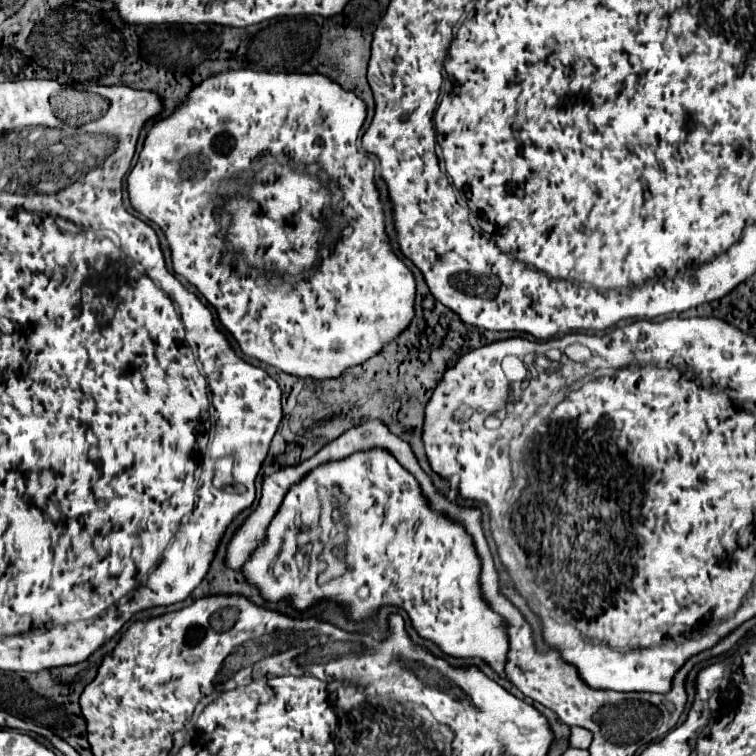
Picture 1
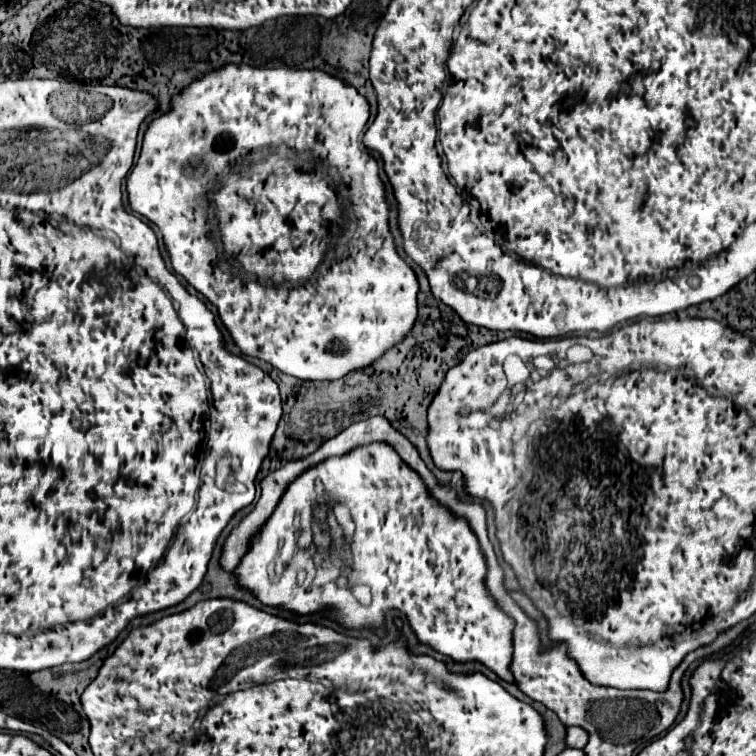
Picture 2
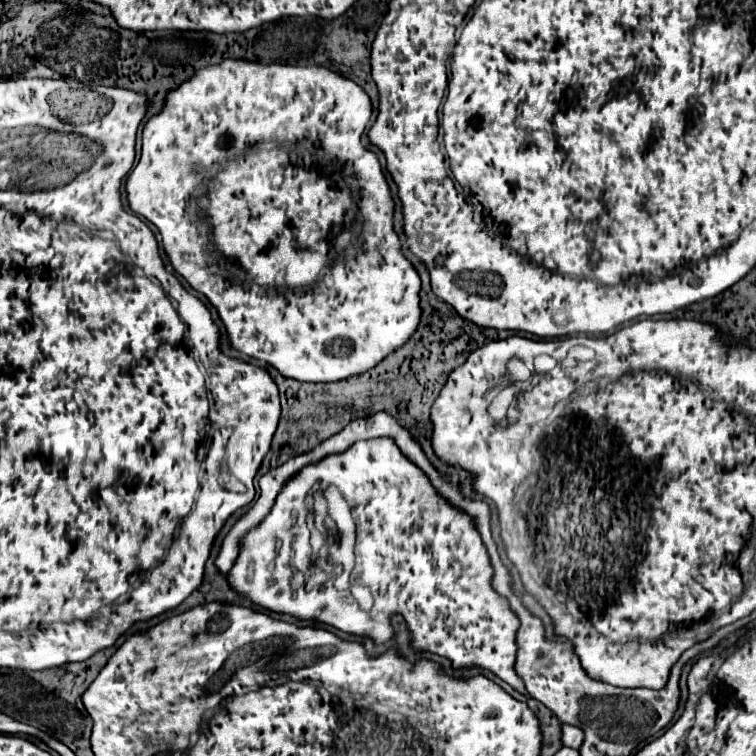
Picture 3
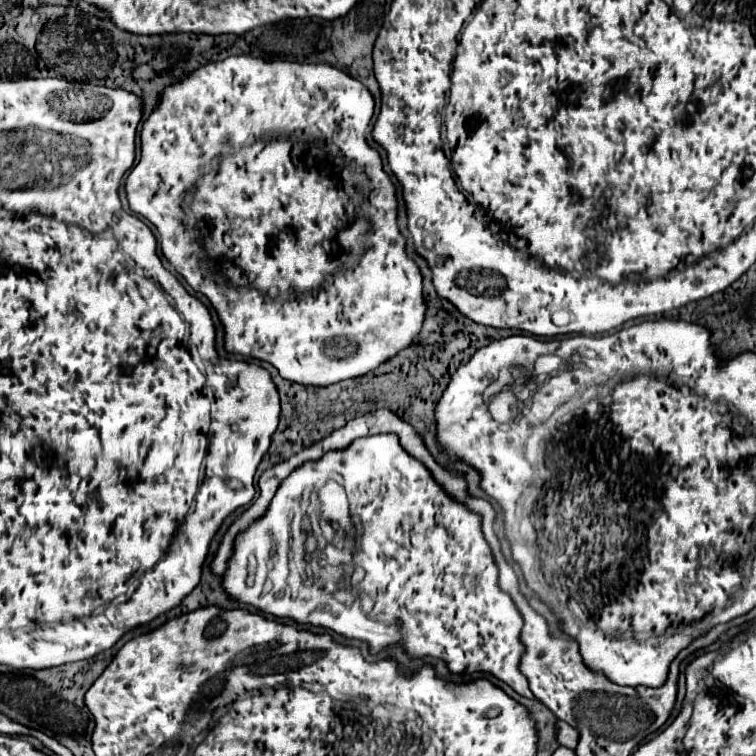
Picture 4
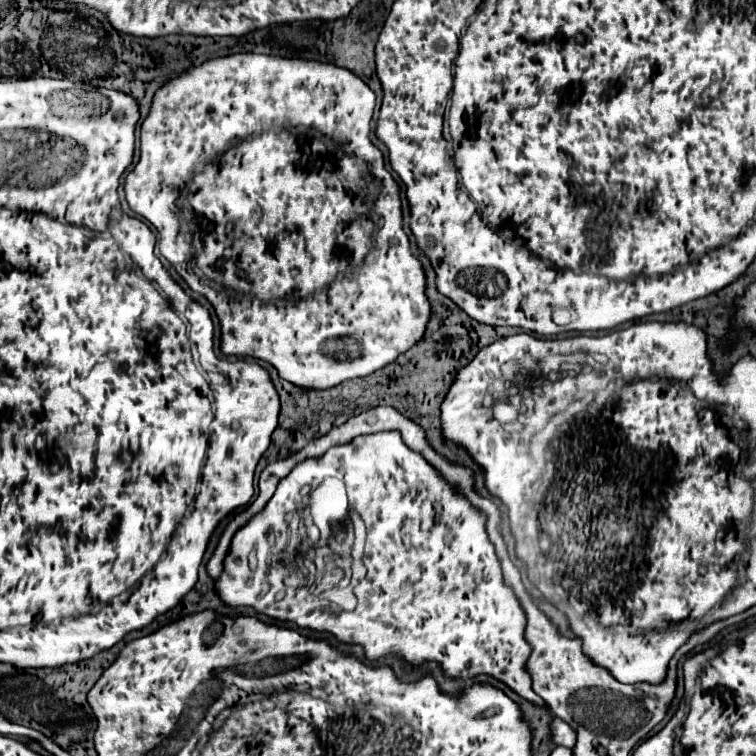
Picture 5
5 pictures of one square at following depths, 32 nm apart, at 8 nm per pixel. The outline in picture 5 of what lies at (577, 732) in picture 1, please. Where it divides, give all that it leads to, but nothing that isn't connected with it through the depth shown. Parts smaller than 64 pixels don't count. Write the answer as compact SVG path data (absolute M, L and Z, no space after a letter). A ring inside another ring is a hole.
M556 716L550 722L550 734L552 734L554 744L566 746L566 748L572 748L576 744L576 732L564 720L560 720Z

